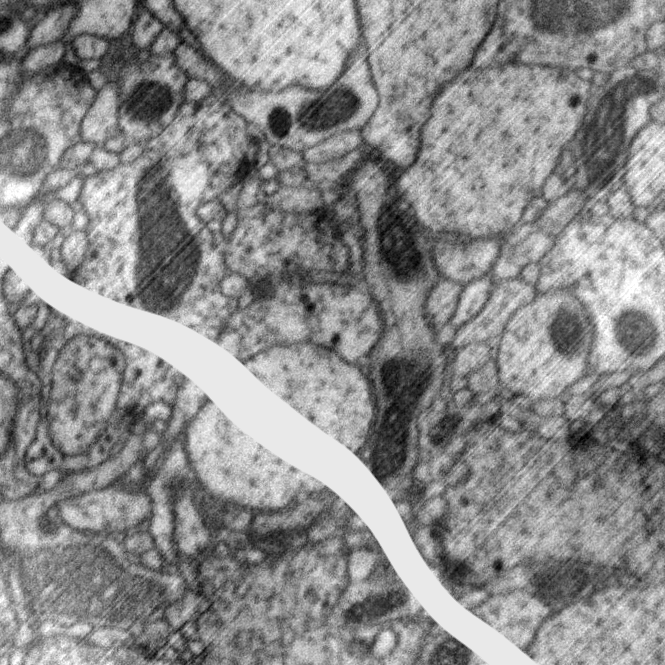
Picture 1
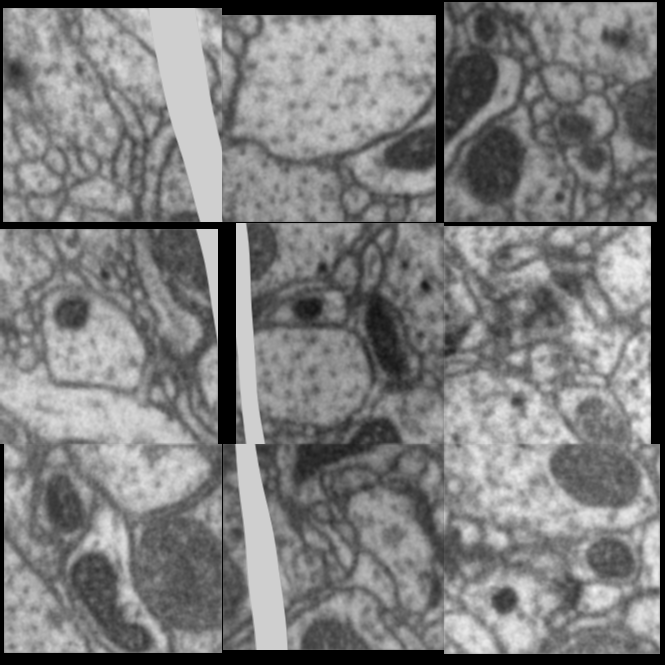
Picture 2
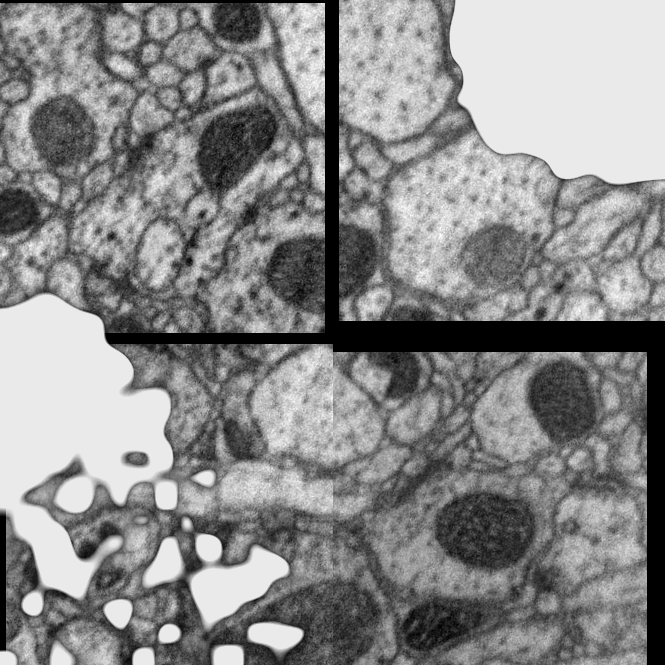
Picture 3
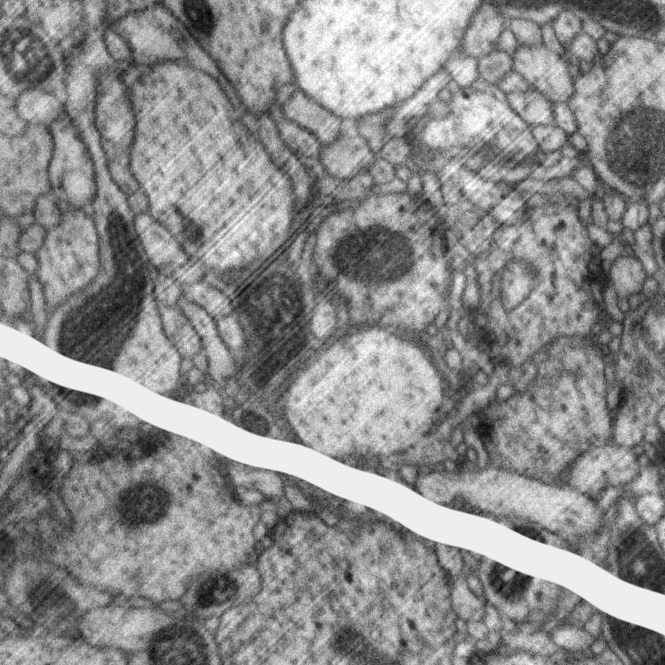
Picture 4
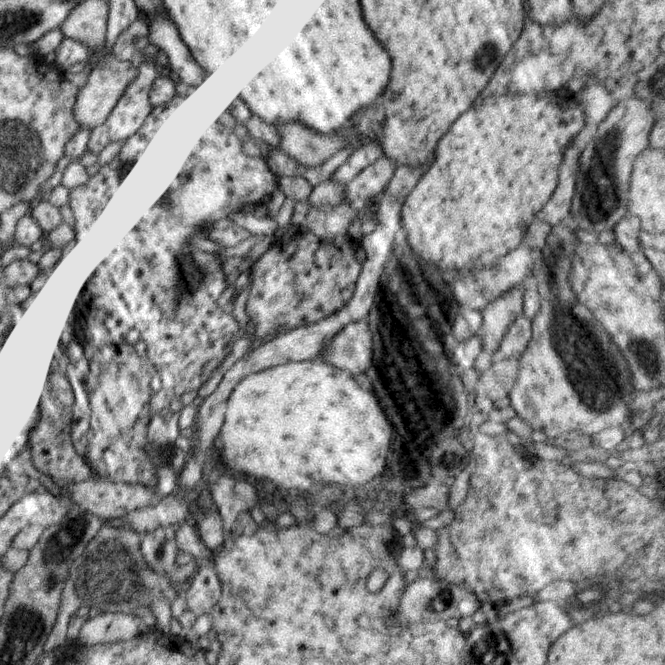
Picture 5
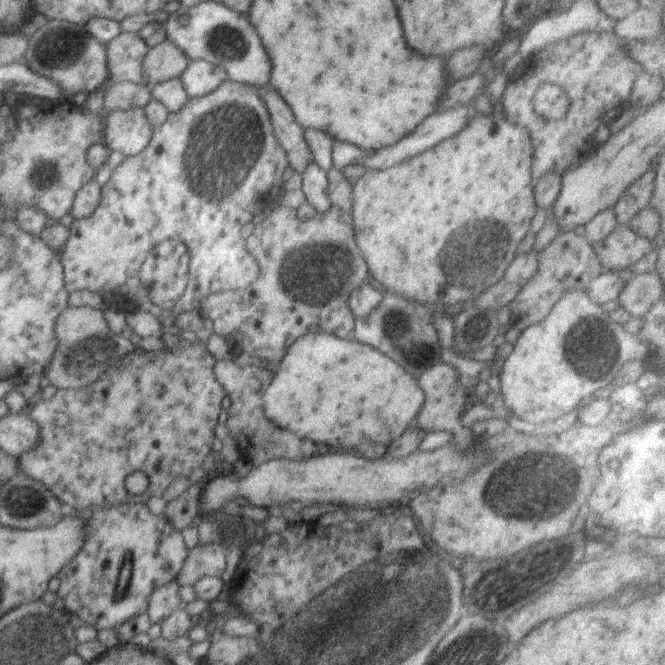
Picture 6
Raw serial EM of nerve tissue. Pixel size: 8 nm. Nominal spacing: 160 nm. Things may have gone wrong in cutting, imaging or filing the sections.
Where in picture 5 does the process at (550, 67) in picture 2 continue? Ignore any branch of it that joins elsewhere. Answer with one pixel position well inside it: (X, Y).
(95, 102)

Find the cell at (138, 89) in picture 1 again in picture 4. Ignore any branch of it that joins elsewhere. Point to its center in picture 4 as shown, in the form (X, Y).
(532, 108)

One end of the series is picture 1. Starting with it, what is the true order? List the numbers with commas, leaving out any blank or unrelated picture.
1, 5, 4, 3, 6, 2

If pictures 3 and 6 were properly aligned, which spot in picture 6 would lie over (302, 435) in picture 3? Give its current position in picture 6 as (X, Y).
(310, 428)

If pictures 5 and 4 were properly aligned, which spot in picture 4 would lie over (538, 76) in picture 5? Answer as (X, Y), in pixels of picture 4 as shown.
(152, 48)

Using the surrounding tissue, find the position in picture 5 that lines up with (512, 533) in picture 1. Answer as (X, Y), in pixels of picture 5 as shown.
(522, 560)

